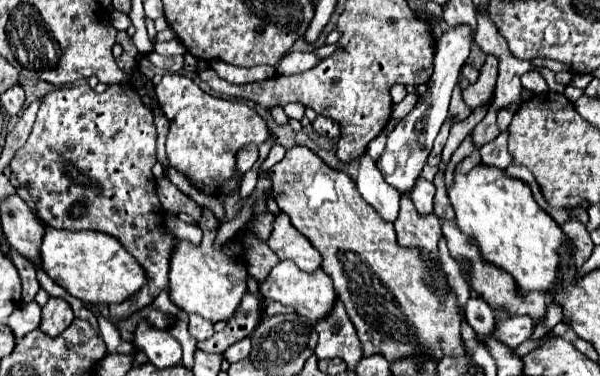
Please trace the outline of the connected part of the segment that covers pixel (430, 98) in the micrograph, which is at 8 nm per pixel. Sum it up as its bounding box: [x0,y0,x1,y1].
[377,25,473,193]

